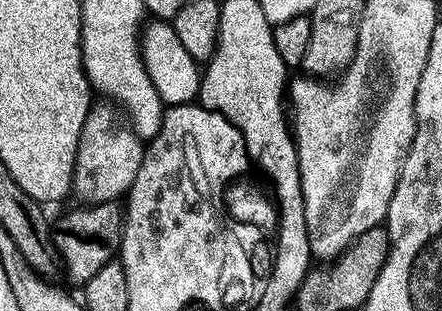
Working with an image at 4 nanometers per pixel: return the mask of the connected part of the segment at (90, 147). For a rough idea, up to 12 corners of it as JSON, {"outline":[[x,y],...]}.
{"outline":[[91,107],[80,130],[72,196],[121,201],[146,144]]}

